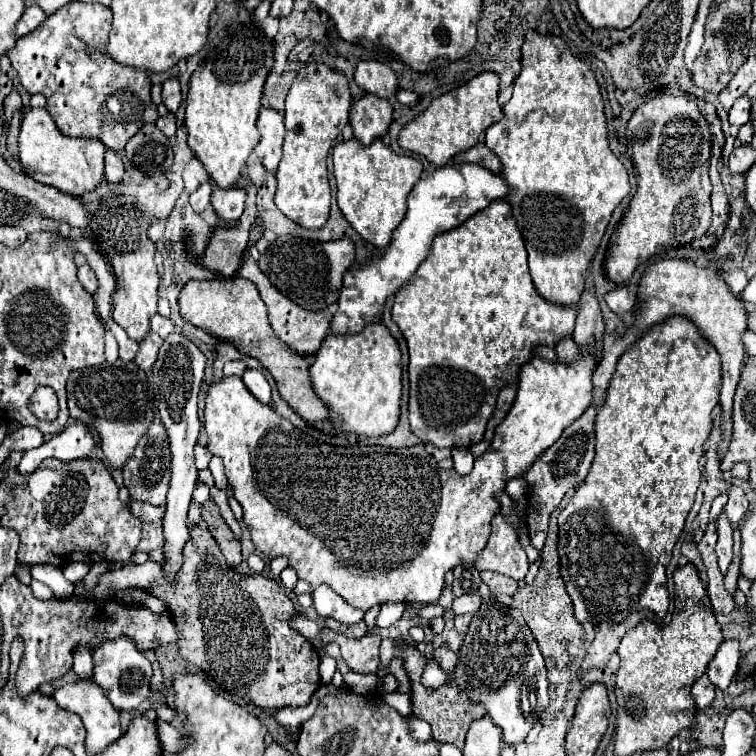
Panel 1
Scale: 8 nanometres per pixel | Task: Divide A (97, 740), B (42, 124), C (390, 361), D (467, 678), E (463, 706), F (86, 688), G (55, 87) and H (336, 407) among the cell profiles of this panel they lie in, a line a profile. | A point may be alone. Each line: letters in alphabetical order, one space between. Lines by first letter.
A F
B
C H
D
E
G

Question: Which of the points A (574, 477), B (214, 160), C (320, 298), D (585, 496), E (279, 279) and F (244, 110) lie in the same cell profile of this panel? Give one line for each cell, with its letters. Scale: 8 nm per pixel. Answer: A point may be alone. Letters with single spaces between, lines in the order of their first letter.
A
B F
C E
D

